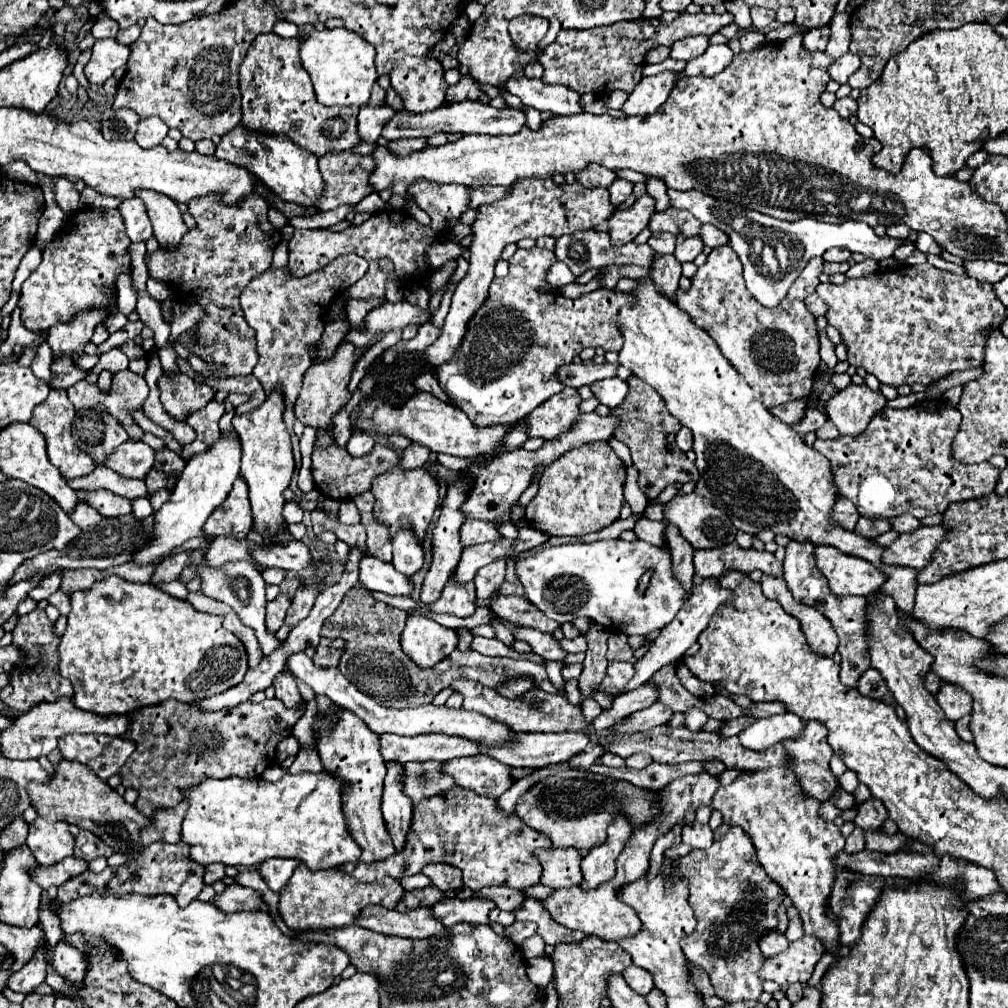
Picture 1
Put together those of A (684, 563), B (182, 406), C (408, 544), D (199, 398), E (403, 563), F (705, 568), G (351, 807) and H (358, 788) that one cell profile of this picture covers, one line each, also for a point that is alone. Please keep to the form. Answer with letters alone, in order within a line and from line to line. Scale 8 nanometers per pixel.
A
B D
C E
F
G H

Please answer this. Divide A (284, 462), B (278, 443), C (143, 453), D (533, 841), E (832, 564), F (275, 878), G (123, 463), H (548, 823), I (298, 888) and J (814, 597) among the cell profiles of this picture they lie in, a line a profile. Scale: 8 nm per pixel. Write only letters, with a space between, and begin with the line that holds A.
A B
C G
D
E
F
H
I
J

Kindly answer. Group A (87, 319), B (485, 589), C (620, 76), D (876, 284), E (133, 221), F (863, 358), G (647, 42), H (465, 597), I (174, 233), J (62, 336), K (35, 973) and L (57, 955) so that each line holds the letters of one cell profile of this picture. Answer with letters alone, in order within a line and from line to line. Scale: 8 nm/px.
A J
B
C G
D F
E
H
I
K
L

